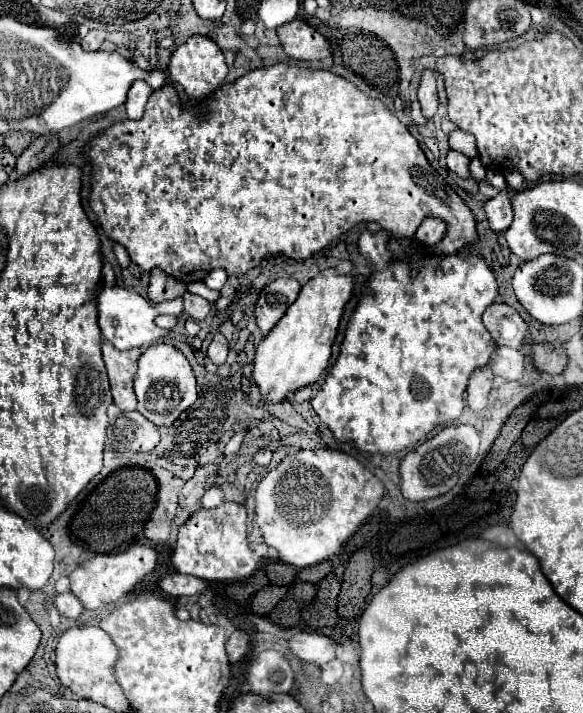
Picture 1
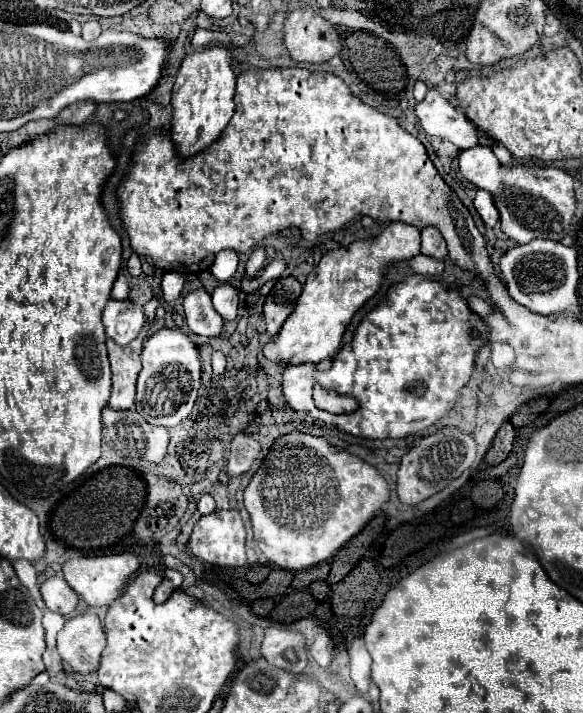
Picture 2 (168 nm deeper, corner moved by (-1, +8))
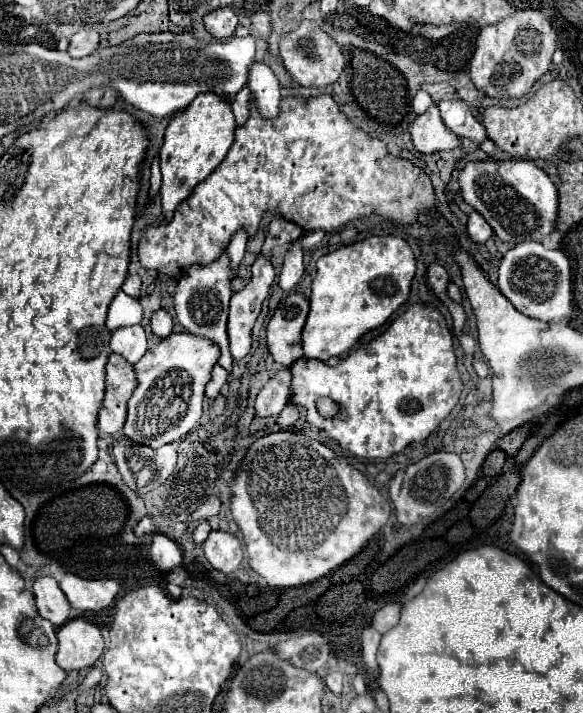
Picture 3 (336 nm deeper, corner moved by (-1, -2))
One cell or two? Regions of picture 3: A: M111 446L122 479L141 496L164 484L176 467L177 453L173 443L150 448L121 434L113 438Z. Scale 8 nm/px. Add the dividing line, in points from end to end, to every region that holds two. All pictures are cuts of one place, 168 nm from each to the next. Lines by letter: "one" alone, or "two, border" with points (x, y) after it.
A: one

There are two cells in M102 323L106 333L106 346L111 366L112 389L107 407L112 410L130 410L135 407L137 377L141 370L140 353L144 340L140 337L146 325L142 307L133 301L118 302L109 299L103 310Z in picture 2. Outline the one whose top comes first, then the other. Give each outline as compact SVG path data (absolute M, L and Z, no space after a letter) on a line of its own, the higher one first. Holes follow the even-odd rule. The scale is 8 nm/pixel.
M109 299L103 310L102 323L107 339L126 346L141 335L146 318L142 307L133 301Z
M140 336L126 346L106 339L112 382L108 408L130 410L135 407L135 391L141 370L140 353L143 343L144 340Z

